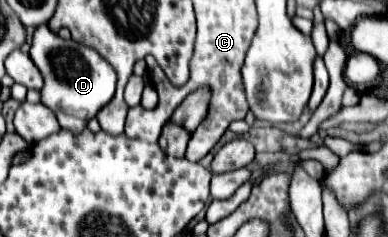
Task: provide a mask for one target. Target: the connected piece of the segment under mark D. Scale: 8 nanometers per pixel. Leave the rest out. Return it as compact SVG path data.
M47 23L35 29L29 55L45 81L41 89L41 103L55 113L59 125L65 129L83 129L87 121L95 117L97 111L103 109L115 95L117 73L107 63L107 59L103 59L95 49L83 43L61 39L47 27Z

